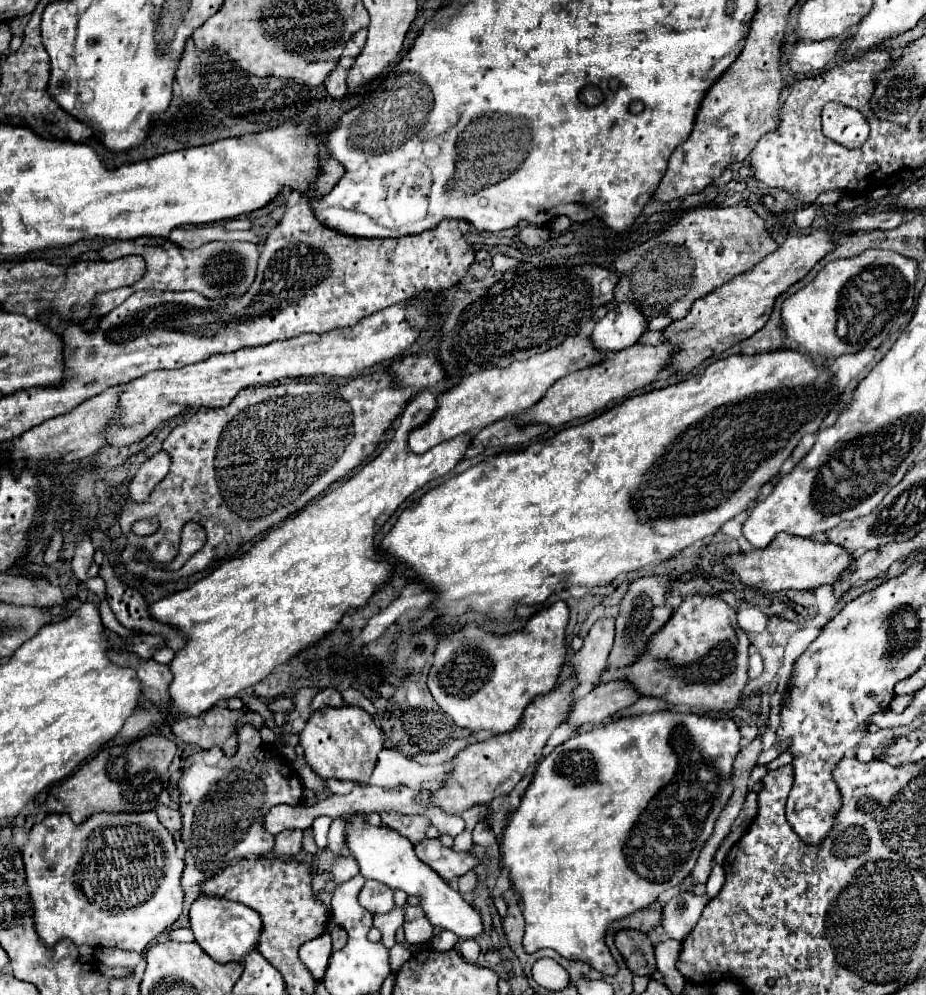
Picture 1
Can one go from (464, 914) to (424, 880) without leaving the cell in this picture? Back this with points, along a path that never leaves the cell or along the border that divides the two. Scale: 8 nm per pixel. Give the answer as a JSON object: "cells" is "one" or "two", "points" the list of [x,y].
{"cells":"one","points":[[434,908]]}

